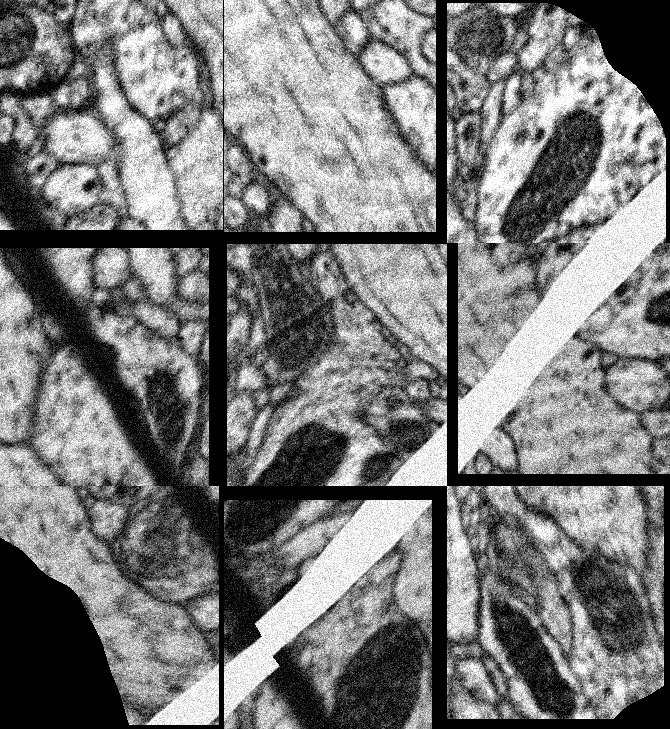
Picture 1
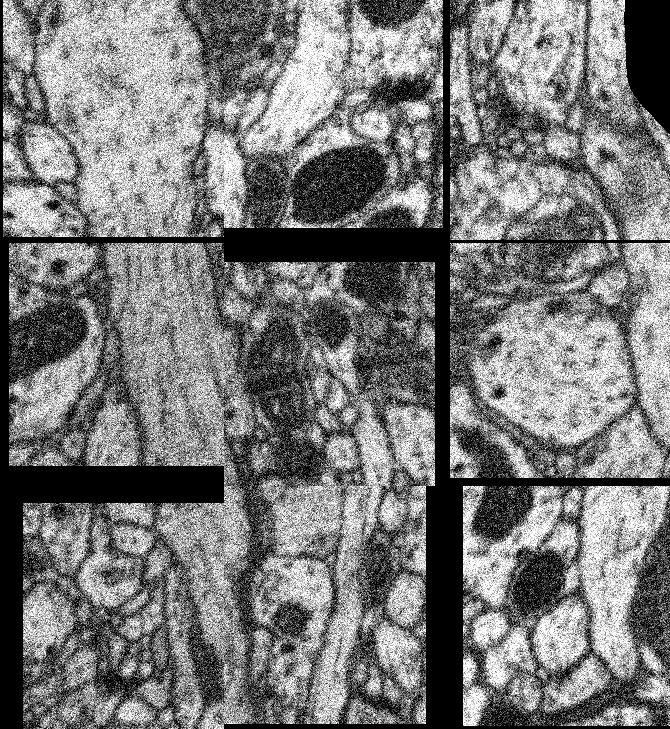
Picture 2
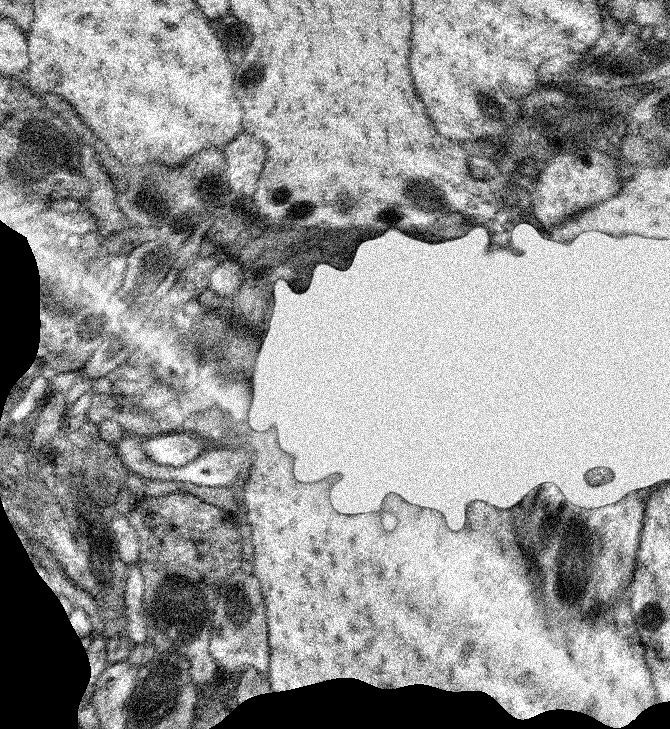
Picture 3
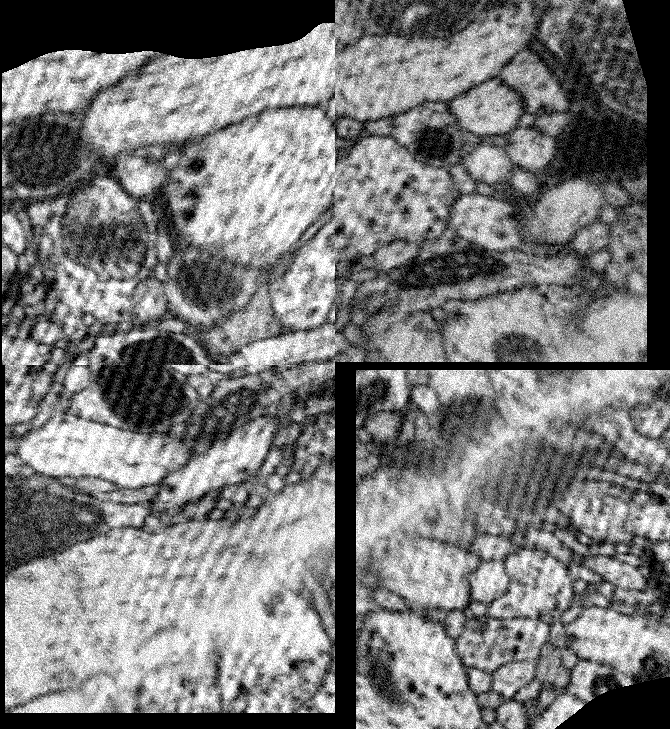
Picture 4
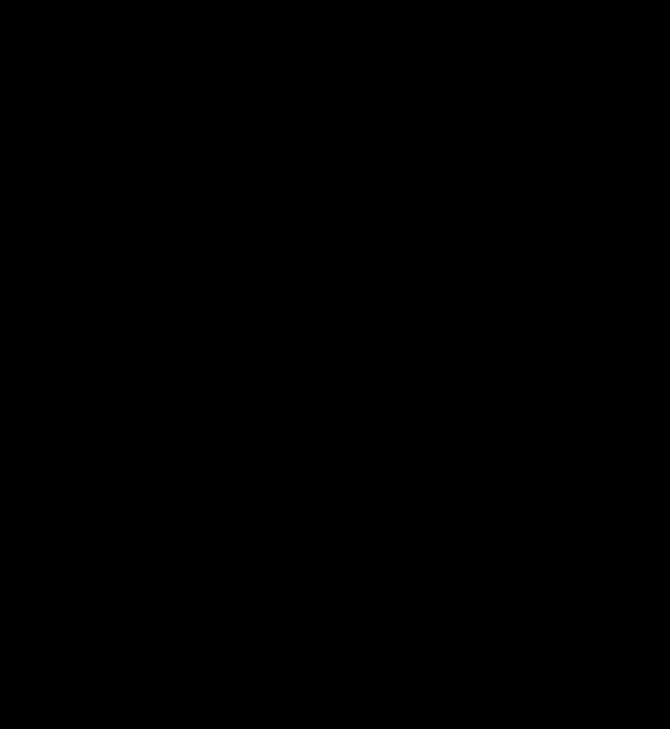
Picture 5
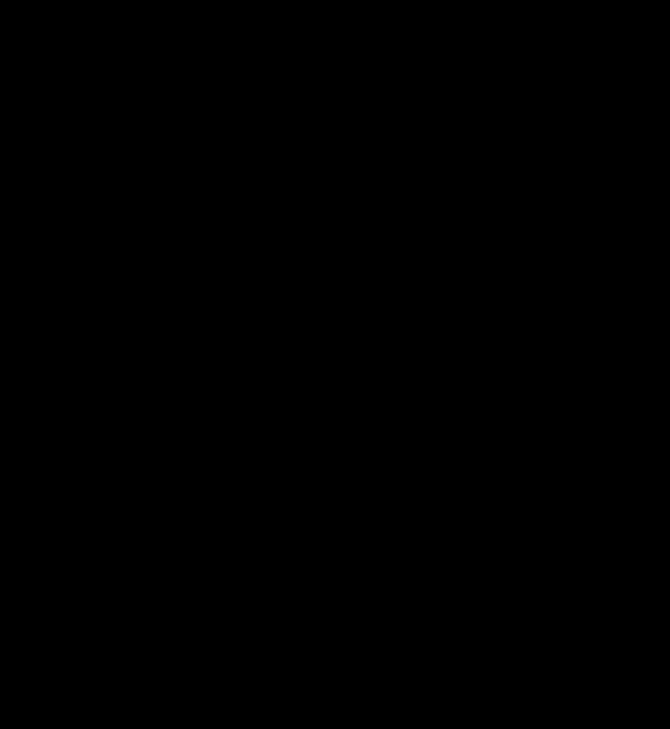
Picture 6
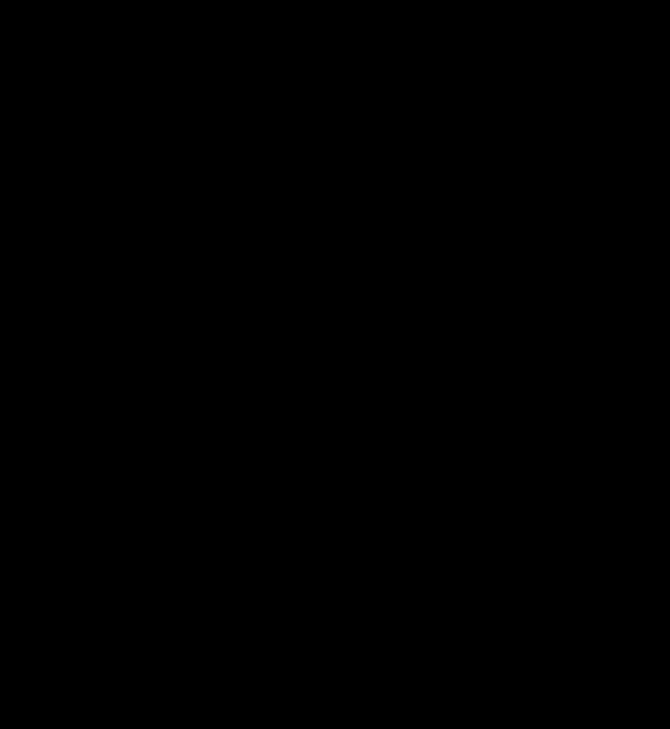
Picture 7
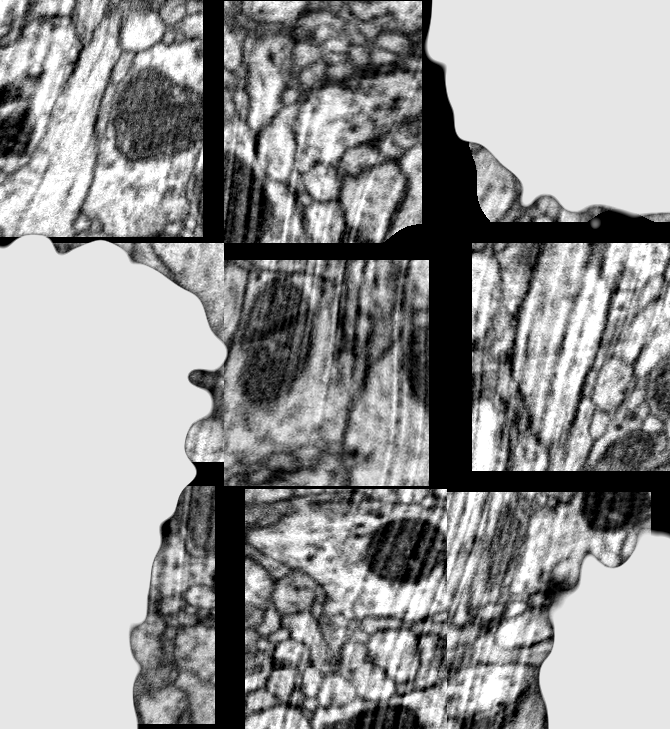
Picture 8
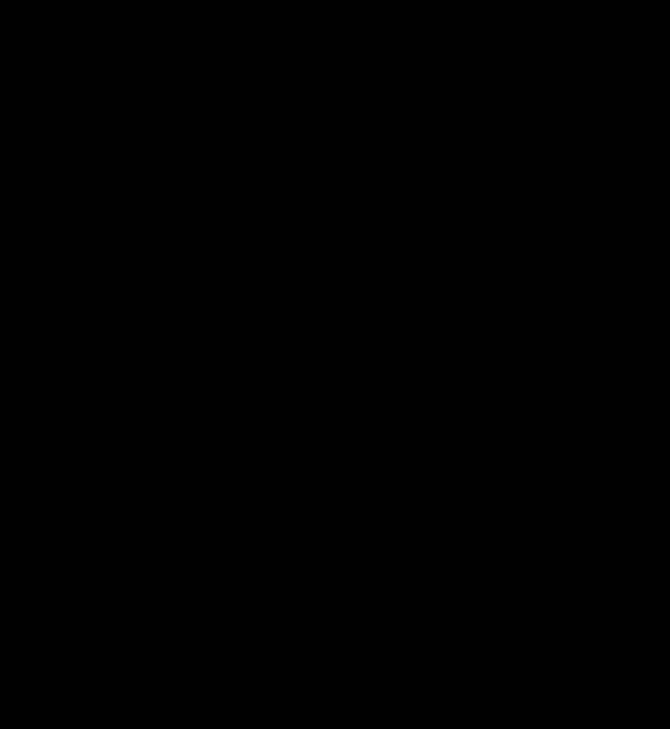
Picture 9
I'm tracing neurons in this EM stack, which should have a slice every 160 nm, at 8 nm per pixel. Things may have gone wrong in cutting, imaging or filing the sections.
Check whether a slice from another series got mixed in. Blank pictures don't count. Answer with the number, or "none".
3

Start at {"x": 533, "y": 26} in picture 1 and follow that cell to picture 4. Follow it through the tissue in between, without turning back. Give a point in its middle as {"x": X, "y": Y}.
{"x": 513, "y": 715}

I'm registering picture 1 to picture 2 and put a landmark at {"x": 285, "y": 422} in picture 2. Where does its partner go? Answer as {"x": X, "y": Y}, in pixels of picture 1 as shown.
{"x": 293, "y": 286}

